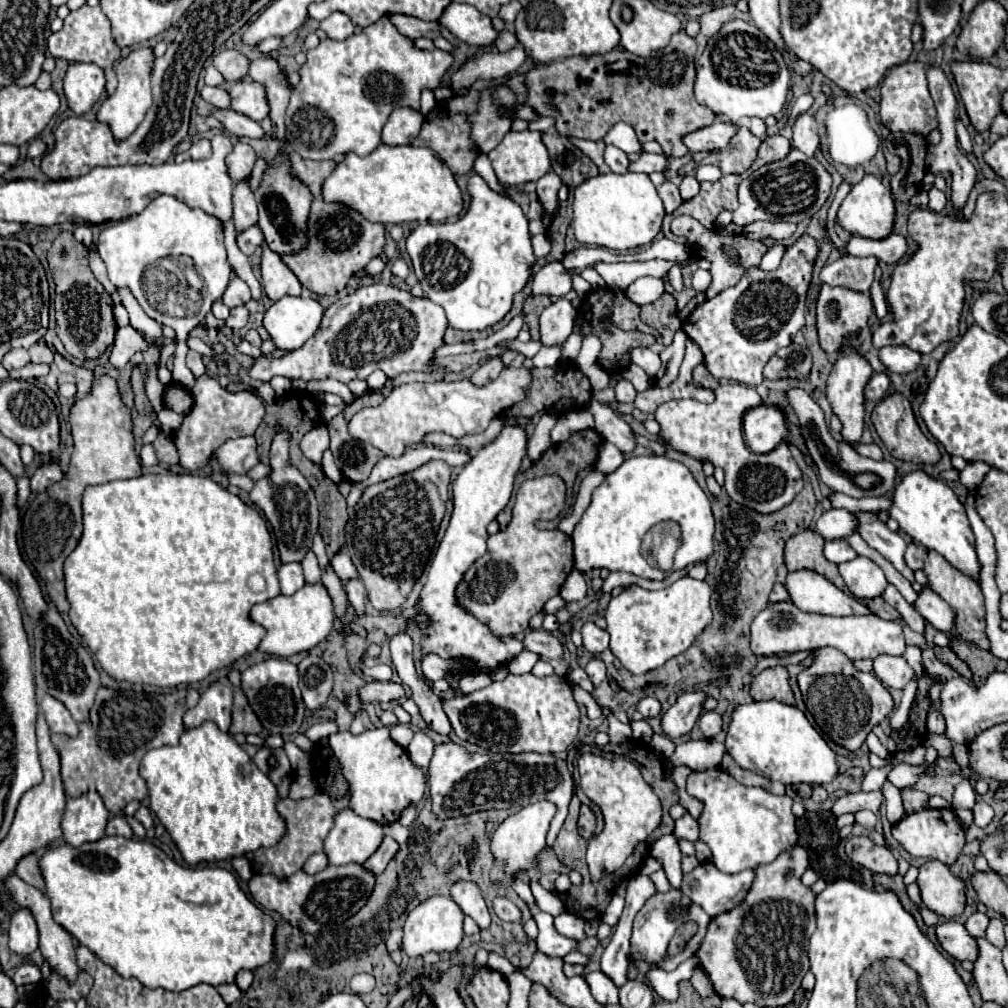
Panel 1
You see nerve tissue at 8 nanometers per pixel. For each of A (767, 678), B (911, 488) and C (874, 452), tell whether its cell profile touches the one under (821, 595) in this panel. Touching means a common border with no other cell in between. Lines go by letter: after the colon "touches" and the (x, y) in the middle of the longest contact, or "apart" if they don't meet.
A: apart
B: apart
C: apart

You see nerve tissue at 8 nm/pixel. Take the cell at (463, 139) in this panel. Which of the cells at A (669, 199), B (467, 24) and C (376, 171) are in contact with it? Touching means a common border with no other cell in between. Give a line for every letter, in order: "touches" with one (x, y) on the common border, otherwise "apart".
A: apart
B: apart
C: touches (436, 155)

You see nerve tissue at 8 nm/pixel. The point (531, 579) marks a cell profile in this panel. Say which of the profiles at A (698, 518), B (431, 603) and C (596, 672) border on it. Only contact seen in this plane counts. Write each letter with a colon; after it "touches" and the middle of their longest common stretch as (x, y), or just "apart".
A: touches (573, 551)
B: touches (468, 612)
C: apart

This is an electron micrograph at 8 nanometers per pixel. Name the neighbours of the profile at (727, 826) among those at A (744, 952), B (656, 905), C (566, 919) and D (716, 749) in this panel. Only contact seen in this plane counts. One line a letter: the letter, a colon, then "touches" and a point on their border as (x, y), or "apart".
A: touches (776, 857)
B: apart
C: apart
D: touches (706, 769)

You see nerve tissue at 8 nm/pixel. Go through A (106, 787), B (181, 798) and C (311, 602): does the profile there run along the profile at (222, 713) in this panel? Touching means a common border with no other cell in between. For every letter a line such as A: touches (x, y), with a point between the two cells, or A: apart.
A: touches (188, 710)
B: touches (212, 722)
C: apart

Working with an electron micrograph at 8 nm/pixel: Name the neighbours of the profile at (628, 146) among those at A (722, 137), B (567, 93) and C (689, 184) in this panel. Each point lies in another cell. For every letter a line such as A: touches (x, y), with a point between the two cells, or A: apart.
A: apart
B: touches (626, 124)
C: apart

